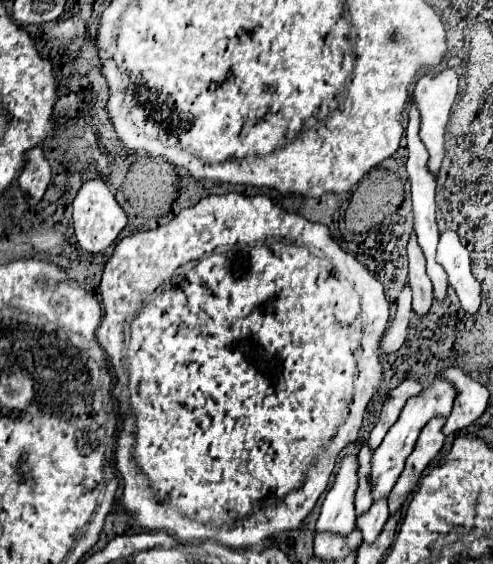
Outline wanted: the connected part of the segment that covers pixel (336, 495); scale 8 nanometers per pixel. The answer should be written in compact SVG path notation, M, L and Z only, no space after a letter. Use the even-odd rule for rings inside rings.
M345 456L341 460L341 468L337 472L337 478L327 492L321 514L315 526L315 532L329 532L335 536L347 536L355 528L355 510L353 510L353 494L357 488L355 478L357 462L355 456Z

